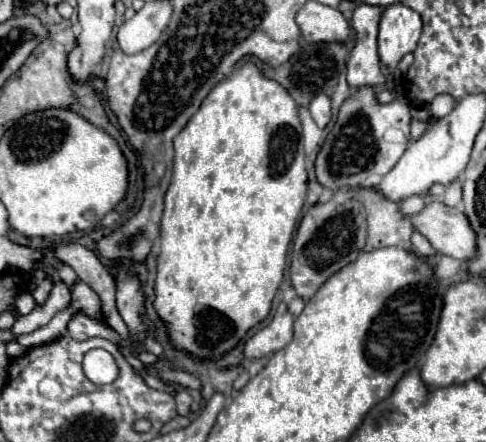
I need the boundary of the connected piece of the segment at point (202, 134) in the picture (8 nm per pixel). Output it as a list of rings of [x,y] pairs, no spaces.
[[[245,63],[229,79],[221,81],[219,85],[215,85],[211,89],[211,93],[201,103],[199,111],[189,119],[189,123],[175,137],[173,143],[175,143],[175,165],[173,165],[171,185],[165,195],[165,213],[161,219],[161,253],[157,257],[153,307],[159,315],[159,319],[167,325],[167,333],[171,337],[169,341],[171,341],[171,345],[175,345],[175,349],[181,349],[187,355],[197,357],[197,359],[219,359],[219,357],[227,355],[231,349],[235,349],[237,343],[245,337],[245,333],[251,327],[255,327],[267,319],[267,315],[271,313],[273,297],[283,281],[287,249],[289,249],[293,231],[299,223],[299,213],[301,213],[305,193],[307,193],[305,153],[303,153],[303,145],[301,145],[299,111],[297,111],[295,101],[289,97],[289,93],[277,81],[265,79],[253,63]]]

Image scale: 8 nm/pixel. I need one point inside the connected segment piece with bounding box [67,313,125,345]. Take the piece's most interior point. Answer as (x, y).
(80, 327)

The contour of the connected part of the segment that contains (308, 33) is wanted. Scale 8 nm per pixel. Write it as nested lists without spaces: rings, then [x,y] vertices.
[[[307,1],[297,13],[301,35],[311,43],[347,43],[351,39],[351,23],[339,9]]]

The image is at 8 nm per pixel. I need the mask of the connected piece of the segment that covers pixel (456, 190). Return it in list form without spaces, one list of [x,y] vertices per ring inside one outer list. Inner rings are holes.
[[[455,179],[453,183],[447,185],[447,191],[445,191],[445,205],[455,207],[459,201],[461,201],[461,179]]]

